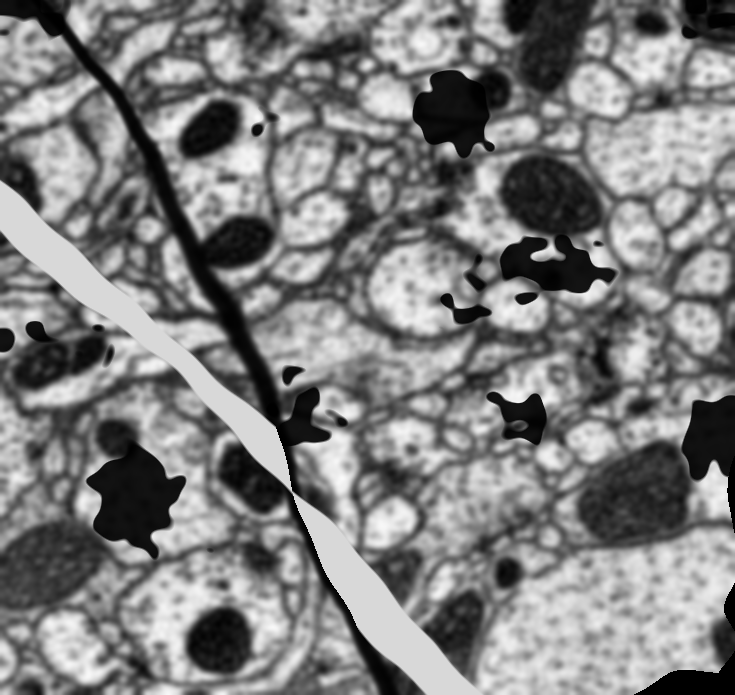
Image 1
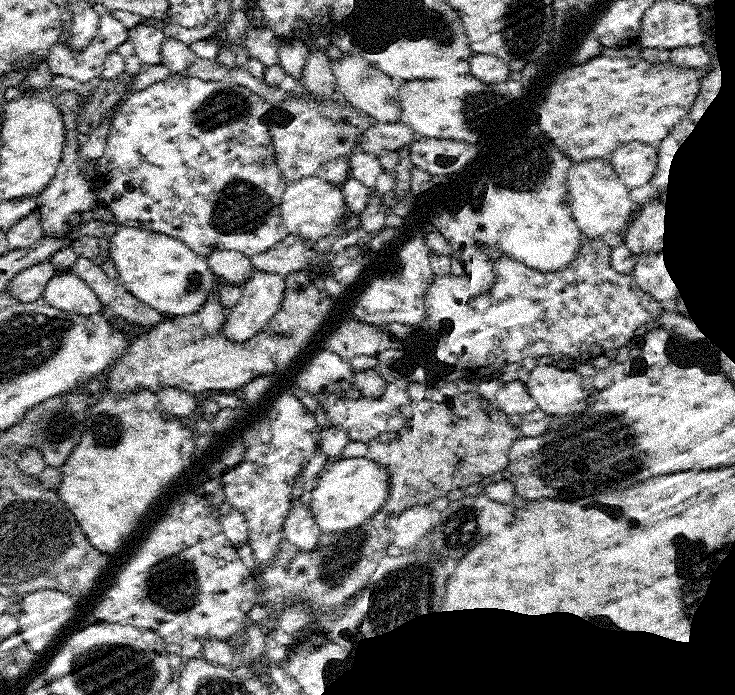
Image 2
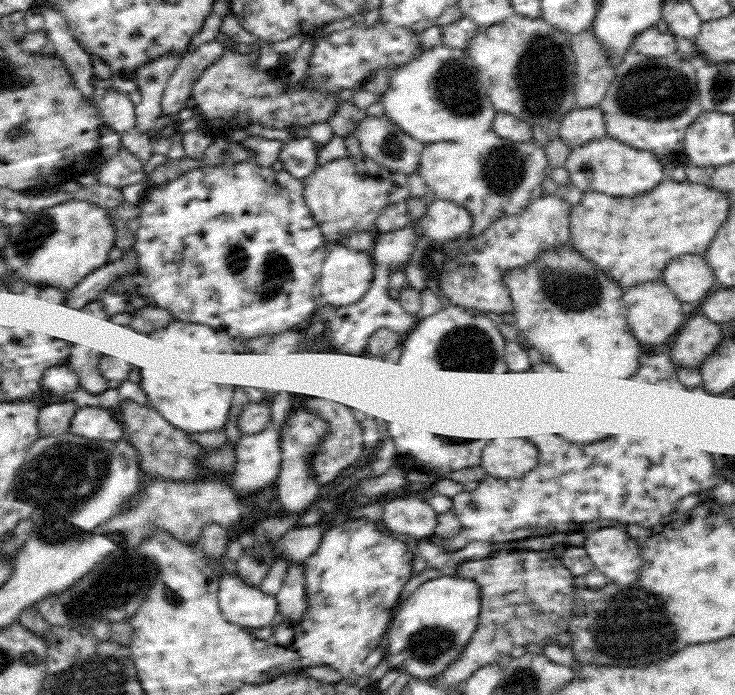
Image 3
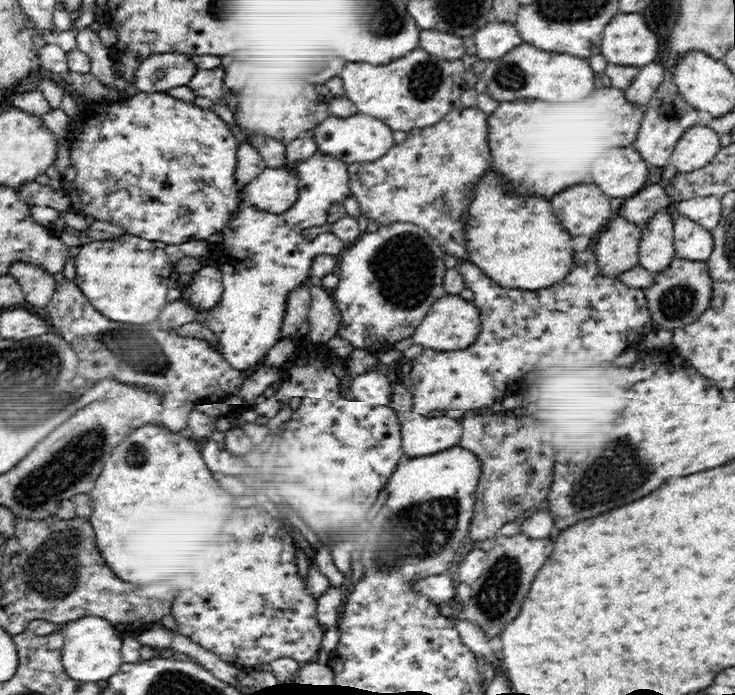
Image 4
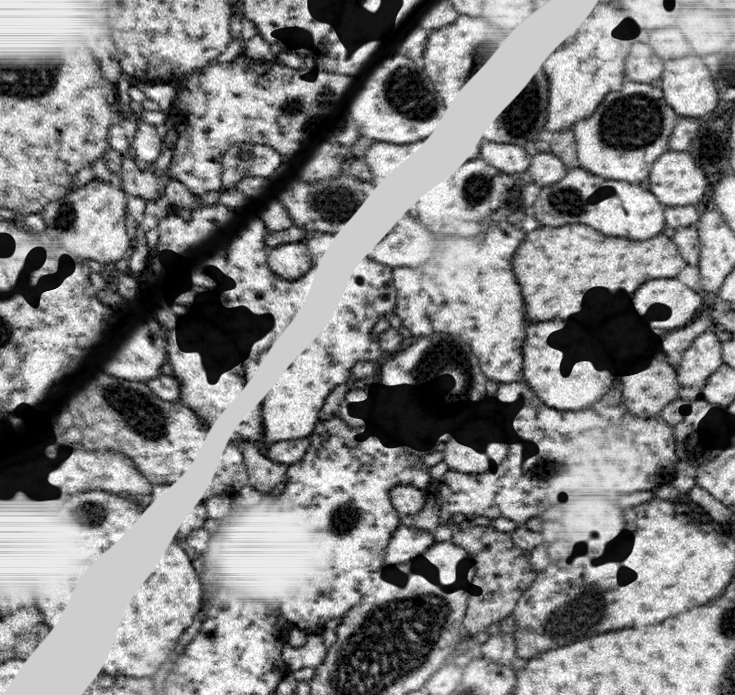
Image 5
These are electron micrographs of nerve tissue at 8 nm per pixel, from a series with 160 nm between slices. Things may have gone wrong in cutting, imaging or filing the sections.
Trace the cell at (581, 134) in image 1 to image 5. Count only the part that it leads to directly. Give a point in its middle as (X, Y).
(469, 290)

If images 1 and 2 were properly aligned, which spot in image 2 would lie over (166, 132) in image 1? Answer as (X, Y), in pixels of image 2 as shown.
(159, 113)

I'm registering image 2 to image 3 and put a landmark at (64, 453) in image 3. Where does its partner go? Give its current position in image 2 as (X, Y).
(23, 324)

